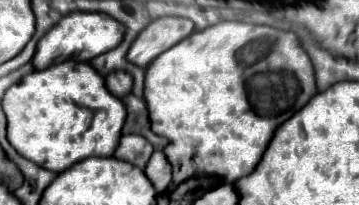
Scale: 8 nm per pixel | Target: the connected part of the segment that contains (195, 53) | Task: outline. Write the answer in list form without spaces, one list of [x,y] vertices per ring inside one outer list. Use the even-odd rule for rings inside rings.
[[[220,22],[206,30],[192,32],[188,38],[180,40],[180,44],[162,52],[146,68],[144,80],[150,130],[168,140],[164,154],[174,168],[172,184],[182,182],[178,176],[186,166],[192,166],[198,174],[220,176],[226,182],[246,176],[260,162],[274,130],[294,116],[314,94],[314,68],[300,48],[298,38],[292,32],[244,22]]]

